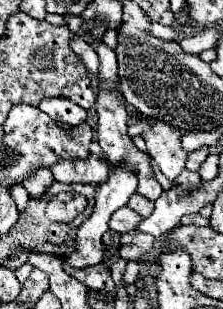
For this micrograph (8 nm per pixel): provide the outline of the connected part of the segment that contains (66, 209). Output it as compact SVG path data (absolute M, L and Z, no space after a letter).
M59 193L55 195L45 211L47 211L47 217L51 221L59 221L59 223L69 223L73 221L87 205L87 199L83 195L69 195L69 193Z

